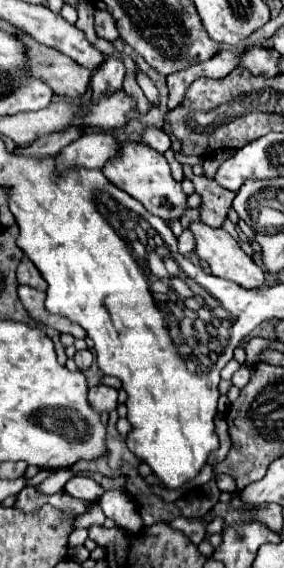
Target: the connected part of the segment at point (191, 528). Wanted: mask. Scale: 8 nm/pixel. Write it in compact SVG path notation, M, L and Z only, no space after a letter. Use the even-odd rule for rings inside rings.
M177 517L171 521L171 527L175 527L177 531L183 531L189 535L189 539L199 545L205 539L205 523L199 519L185 519L185 517Z

